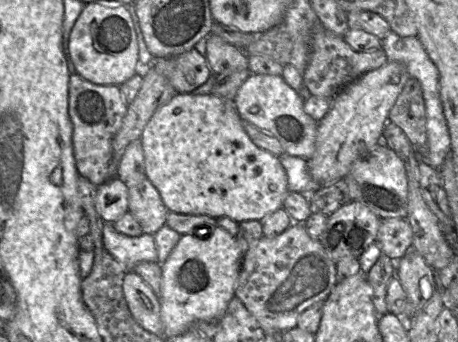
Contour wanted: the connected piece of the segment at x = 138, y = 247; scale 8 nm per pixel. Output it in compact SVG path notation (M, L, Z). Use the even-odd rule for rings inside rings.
M104 223L103 244L105 249L120 262L125 270L134 270L140 262L157 262L158 253L154 235L142 233L130 237L115 230L112 223Z

